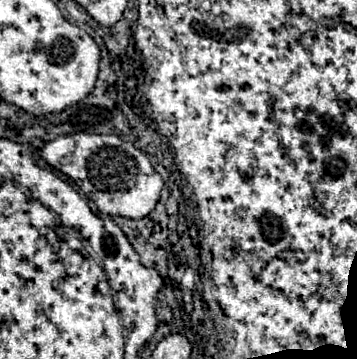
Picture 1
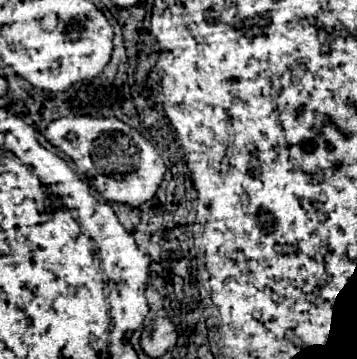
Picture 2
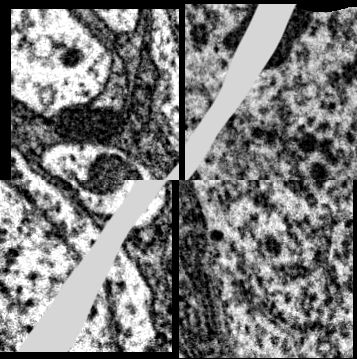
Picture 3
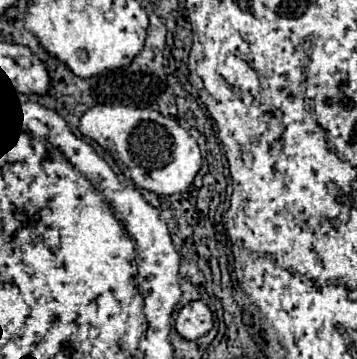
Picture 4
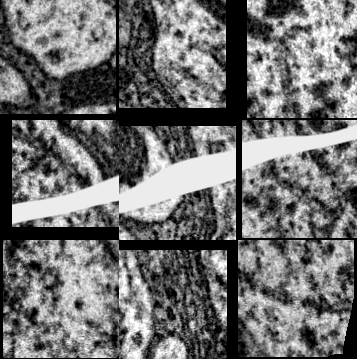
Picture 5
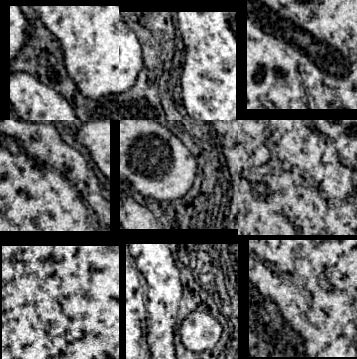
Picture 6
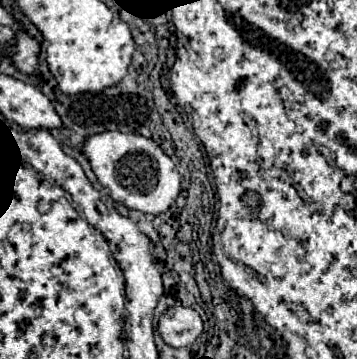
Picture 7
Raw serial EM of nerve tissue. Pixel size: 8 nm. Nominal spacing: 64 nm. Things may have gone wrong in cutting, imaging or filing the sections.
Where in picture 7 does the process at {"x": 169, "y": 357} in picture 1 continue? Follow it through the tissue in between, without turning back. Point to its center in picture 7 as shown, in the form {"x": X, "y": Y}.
{"x": 180, "y": 326}

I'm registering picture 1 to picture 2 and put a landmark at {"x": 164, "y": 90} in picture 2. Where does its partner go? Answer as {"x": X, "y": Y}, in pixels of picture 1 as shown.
{"x": 158, "y": 102}

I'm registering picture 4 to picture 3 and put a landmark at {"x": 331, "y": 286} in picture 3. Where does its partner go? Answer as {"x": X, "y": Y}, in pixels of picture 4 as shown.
{"x": 356, "y": 245}

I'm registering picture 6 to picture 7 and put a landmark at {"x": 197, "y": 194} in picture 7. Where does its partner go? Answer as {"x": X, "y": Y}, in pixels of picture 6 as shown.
{"x": 212, "y": 181}

